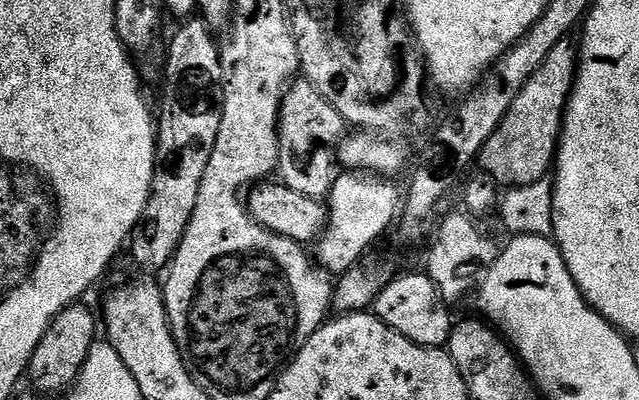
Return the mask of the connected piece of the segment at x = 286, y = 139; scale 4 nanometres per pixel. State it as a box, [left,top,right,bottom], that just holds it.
[278,78,348,200]

